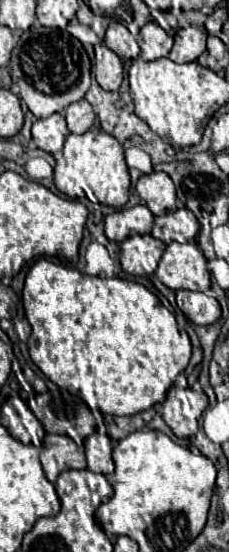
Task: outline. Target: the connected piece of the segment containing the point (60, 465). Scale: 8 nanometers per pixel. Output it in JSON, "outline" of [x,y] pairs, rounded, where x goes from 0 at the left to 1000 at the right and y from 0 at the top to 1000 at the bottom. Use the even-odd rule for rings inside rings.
{"outline":[[[197,788],[179,803],[179,842],[223,875],[284,850],[371,850],[371,821],[293,788]]]}

